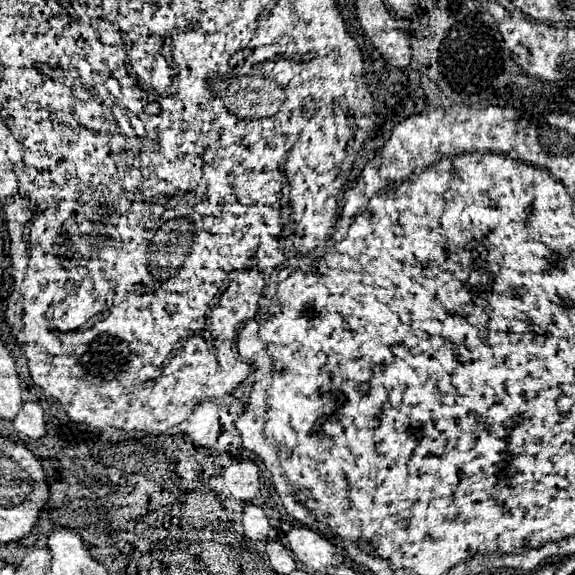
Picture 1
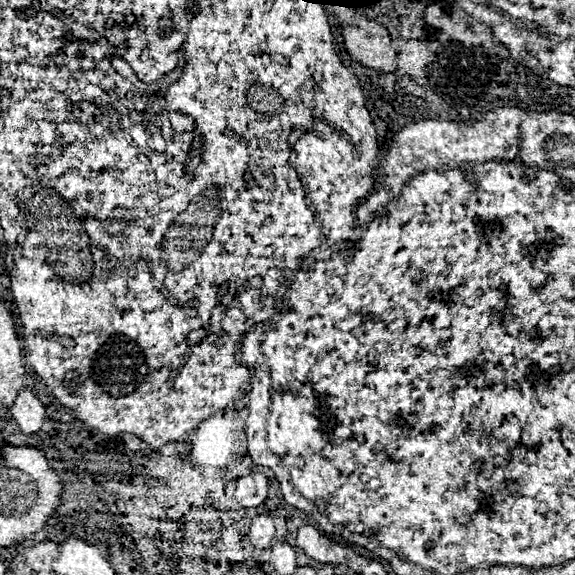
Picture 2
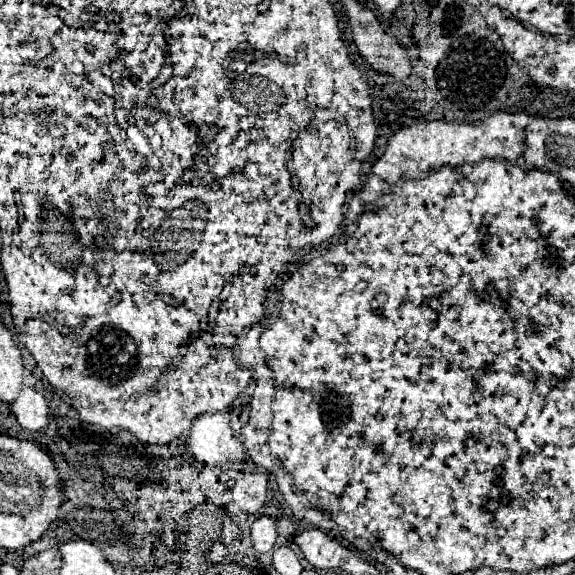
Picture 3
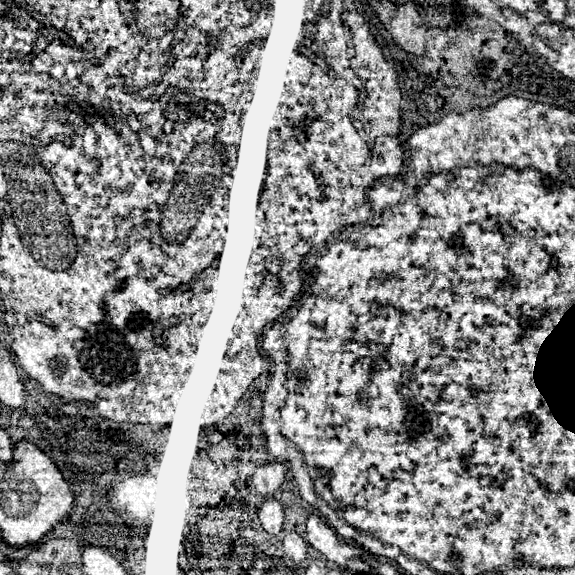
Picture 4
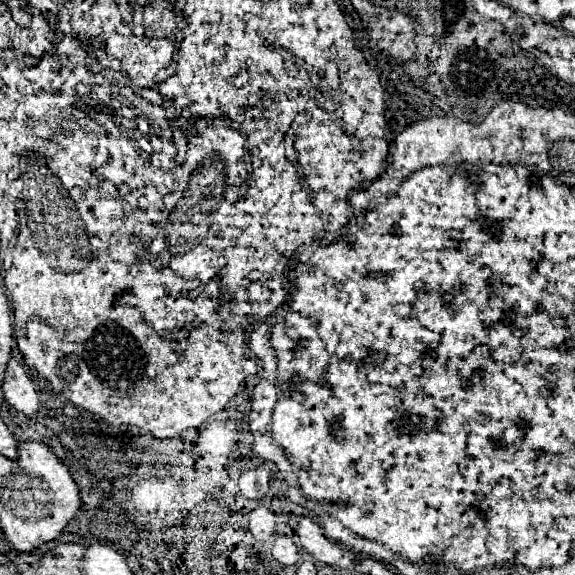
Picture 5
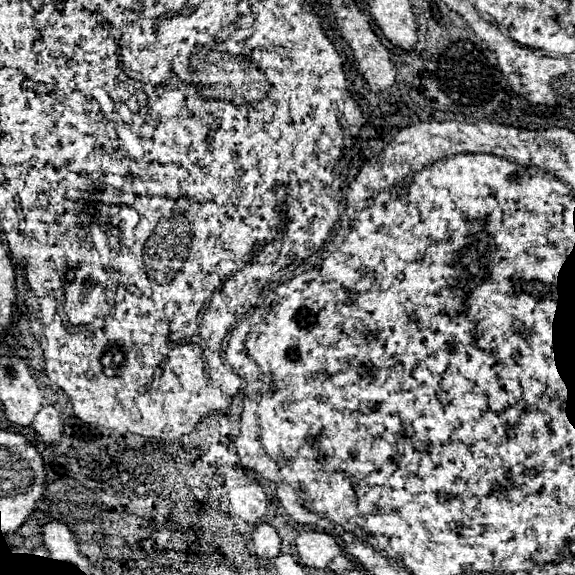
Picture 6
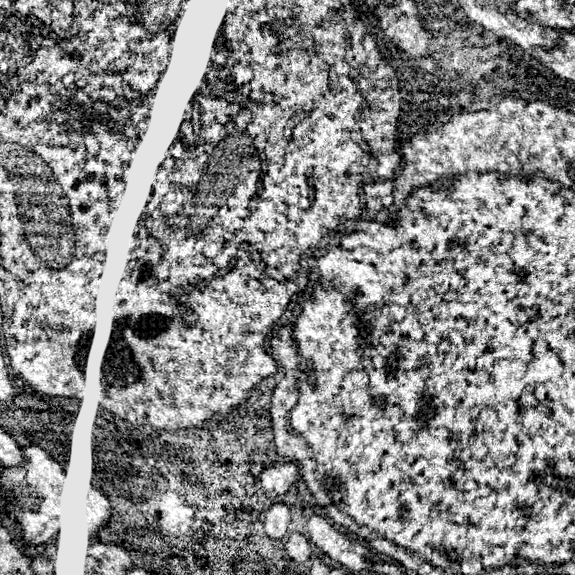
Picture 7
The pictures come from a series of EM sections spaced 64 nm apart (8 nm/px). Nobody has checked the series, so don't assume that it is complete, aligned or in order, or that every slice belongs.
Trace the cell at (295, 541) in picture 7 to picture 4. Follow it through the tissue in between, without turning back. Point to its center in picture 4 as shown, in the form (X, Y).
(294, 545)

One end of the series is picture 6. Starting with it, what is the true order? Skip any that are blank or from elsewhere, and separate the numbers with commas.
6, 1, 3, 2, 5, 4, 7

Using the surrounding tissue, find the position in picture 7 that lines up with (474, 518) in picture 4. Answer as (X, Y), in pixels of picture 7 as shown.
(470, 516)

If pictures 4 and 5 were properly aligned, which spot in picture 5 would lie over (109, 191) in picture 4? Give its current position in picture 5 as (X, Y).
(123, 194)

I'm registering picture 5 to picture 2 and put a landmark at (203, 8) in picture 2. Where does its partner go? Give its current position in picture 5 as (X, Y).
(194, 6)

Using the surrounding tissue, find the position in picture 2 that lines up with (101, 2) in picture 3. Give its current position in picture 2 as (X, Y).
(107, 3)

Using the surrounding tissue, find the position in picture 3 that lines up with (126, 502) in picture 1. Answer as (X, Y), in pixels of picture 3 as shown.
(132, 515)

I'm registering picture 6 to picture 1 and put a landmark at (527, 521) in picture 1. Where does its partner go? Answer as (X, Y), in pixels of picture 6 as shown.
(527, 545)

